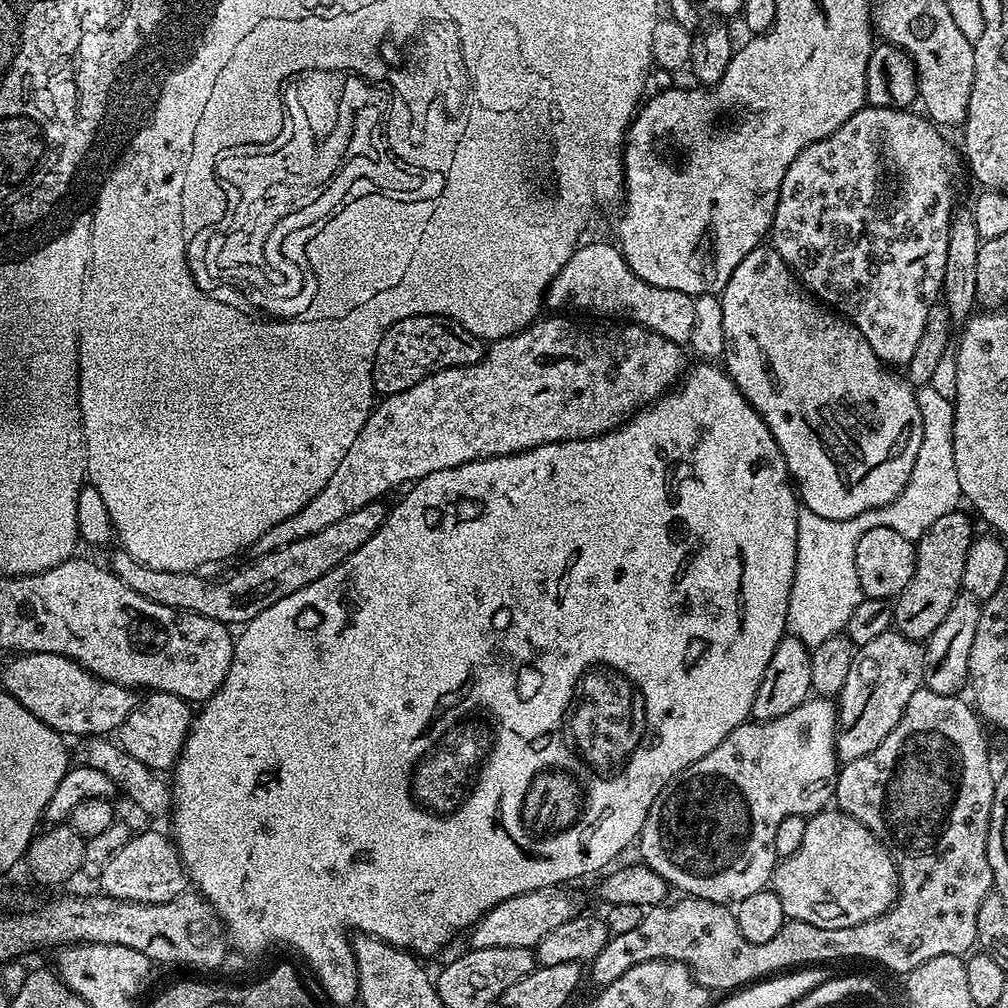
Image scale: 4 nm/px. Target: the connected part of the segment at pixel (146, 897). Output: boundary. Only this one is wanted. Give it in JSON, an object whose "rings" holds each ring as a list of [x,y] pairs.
{"rings":[[[137,831],[106,862],[104,869],[98,877],[99,891],[105,896],[113,896],[119,900],[133,900],[143,904],[157,904],[170,902],[174,897],[180,896],[189,887],[190,881],[186,865],[180,860],[180,851],[167,835],[160,832]]]}

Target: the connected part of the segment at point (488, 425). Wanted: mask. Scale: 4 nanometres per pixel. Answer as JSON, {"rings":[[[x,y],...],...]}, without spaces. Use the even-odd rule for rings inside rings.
{"rings":[[[552,314],[549,320],[544,320],[545,318],[537,319],[535,324],[524,328],[520,332],[515,332],[512,336],[491,341],[487,345],[483,358],[478,362],[463,364],[460,368],[446,368],[440,372],[430,373],[416,385],[410,386],[409,389],[402,390],[401,393],[393,396],[383,397],[373,407],[372,414],[368,417],[366,426],[362,426],[358,438],[354,438],[354,446],[350,446],[350,450],[346,450],[346,458],[342,458],[342,462],[338,462],[338,470],[334,470],[330,482],[326,482],[322,491],[309,504],[302,506],[302,510],[298,510],[282,522],[270,526],[270,530],[266,530],[266,534],[262,534],[262,538],[256,540],[254,545],[255,555],[265,556],[282,546],[290,546],[290,542],[298,542],[318,530],[326,530],[326,526],[338,522],[338,518],[384,498],[380,496],[386,495],[391,488],[396,488],[399,484],[404,484],[403,486],[411,485],[434,470],[446,470],[454,466],[462,466],[471,460],[483,460],[485,456],[509,456],[512,452],[526,452],[530,448],[537,448],[543,444],[553,444],[559,440],[586,440],[590,436],[602,436],[605,432],[612,431],[613,428],[619,428],[621,424],[625,423],[626,418],[635,416],[641,408],[651,404],[653,400],[660,399],[665,392],[669,391],[681,379],[682,373],[685,371],[685,349],[681,345],[662,338],[662,334],[651,332],[648,328],[641,328],[640,325],[634,323],[629,323],[624,326],[628,328],[624,329],[603,328],[600,324],[596,324],[591,328],[588,324],[575,324],[574,321],[567,320],[566,317],[560,315],[564,314]]]}

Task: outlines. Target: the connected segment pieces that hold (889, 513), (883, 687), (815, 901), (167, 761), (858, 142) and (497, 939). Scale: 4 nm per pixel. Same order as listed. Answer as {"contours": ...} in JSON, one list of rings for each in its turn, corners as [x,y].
{"contours":[[[[920,386],[915,389],[916,401],[922,414],[922,446],[906,486],[892,504],[871,508],[849,520],[821,518],[819,514],[802,510],[798,514],[798,542],[794,582],[790,586],[790,602],[786,610],[787,635],[798,638],[810,650],[822,646],[826,638],[841,635],[850,622],[850,614],[865,600],[862,582],[858,582],[856,551],[858,538],[866,530],[886,526],[898,530],[902,538],[919,540],[942,514],[961,507],[958,469],[954,467],[954,414],[956,405],[936,389]]],[[[883,632],[874,638],[874,642],[857,647],[846,686],[842,686],[838,697],[837,761],[857,760],[870,754],[870,750],[882,746],[882,738],[886,738],[886,734],[898,726],[906,702],[910,702],[911,696],[923,683],[924,649],[901,632]]],[[[825,810],[818,812],[814,816],[807,817],[808,825],[806,826],[806,835],[802,837],[802,846],[798,846],[798,850],[794,850],[794,854],[790,854],[787,858],[781,859],[777,863],[776,869],[772,872],[771,891],[778,894],[778,898],[782,898],[782,904],[786,904],[784,912],[785,917],[790,914],[796,914],[796,920],[806,918],[806,922],[810,922],[810,926],[818,926],[819,928],[845,928],[846,926],[858,926],[862,922],[870,922],[874,918],[878,918],[882,914],[890,911],[896,902],[896,895],[900,893],[900,880],[896,876],[898,867],[897,861],[892,856],[889,849],[884,843],[870,830],[866,830],[866,826],[862,826],[862,822],[855,820],[853,816],[849,816],[843,810]]],[[[149,691],[145,696],[132,714],[122,722],[118,729],[118,743],[146,766],[157,770],[171,769],[180,756],[188,732],[192,729],[193,705],[169,692]]],[[[865,106],[842,122],[834,134],[806,146],[794,162],[786,170],[786,178],[782,178],[782,186],[778,194],[778,202],[774,210],[770,229],[770,244],[775,248],[788,267],[796,273],[801,284],[813,293],[817,300],[835,310],[870,342],[870,350],[876,357],[889,366],[907,366],[910,358],[914,358],[914,350],[922,339],[922,330],[926,327],[926,318],[933,304],[937,303],[944,286],[946,270],[946,250],[950,242],[950,230],[954,219],[952,203],[956,200],[956,175],[962,172],[962,156],[959,151],[948,148],[944,141],[945,133],[937,125],[923,115],[915,116],[912,110],[902,108],[873,108]]],[[[555,884],[514,898],[506,898],[482,917],[470,930],[471,947],[493,948],[494,946],[522,946],[535,949],[546,934],[557,929],[564,922],[573,919],[580,911],[580,904],[571,892],[571,887]]]]}

